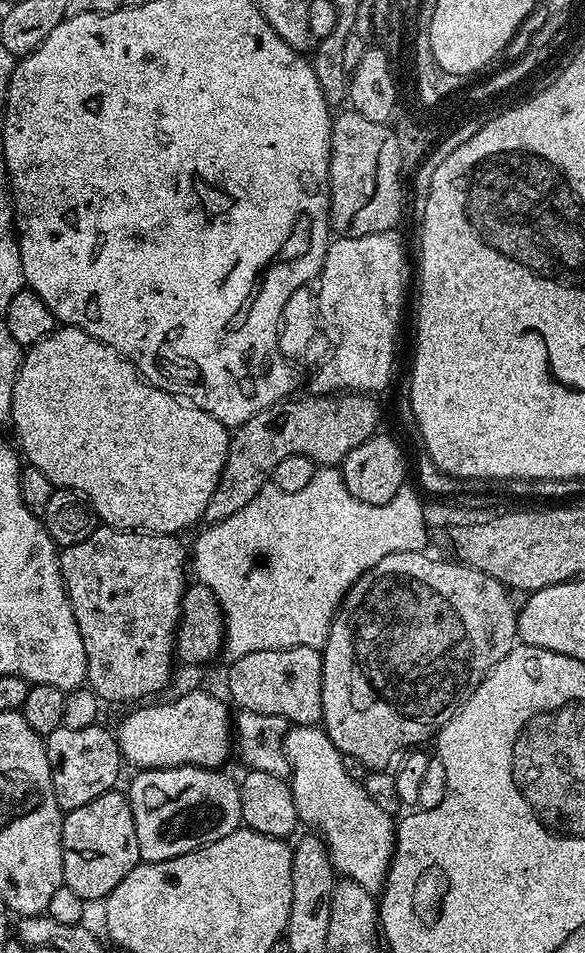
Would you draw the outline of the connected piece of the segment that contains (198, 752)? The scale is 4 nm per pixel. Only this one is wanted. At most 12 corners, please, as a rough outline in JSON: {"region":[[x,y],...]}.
{"region":[[205,690],[133,709],[114,735],[133,769],[219,769],[228,708]]}

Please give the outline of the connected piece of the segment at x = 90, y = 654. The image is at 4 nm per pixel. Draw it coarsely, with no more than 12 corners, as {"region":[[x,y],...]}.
{"region":[[97,526],[60,552],[87,687],[169,687],[190,552]]}

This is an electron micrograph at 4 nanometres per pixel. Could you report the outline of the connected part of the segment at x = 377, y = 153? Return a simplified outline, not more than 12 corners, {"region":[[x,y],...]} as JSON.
{"region":[[351,110],[332,122],[328,189],[372,200],[394,138],[388,124]]}

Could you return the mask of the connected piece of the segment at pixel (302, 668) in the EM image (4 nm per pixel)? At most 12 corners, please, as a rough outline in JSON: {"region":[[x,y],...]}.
{"region":[[279,648],[231,661],[245,712],[316,726],[322,656]]}

